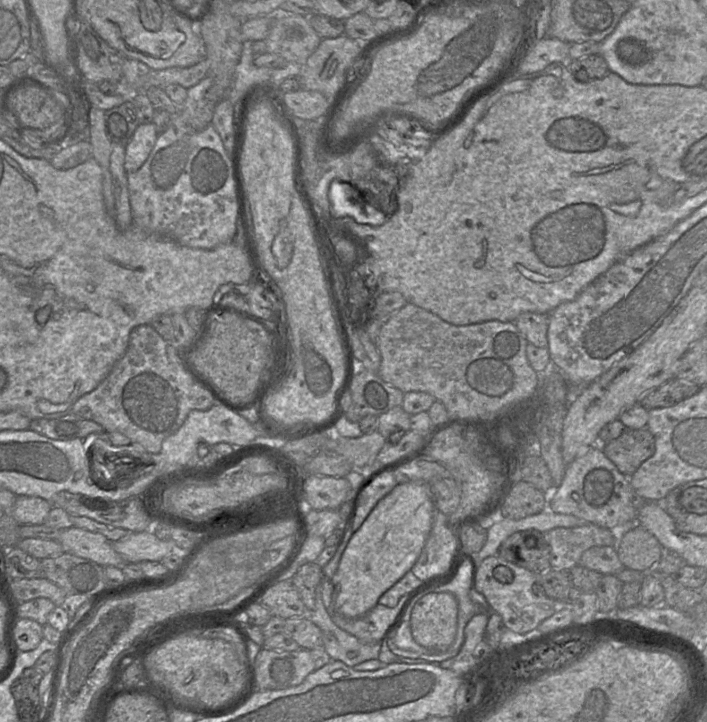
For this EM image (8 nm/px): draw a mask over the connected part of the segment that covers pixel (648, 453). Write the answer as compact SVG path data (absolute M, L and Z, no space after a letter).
M646 427L625 429L617 439L603 446L604 454L627 477L630 477L645 460L651 457L654 451L655 440Z

